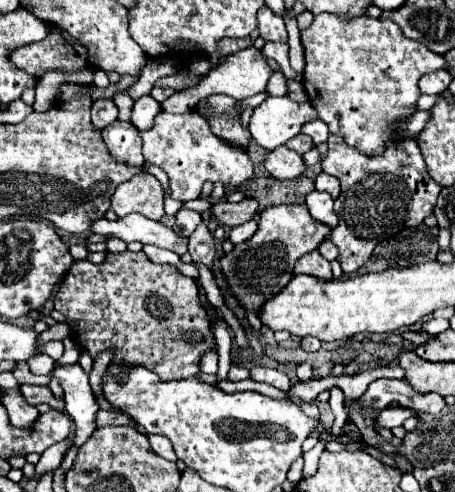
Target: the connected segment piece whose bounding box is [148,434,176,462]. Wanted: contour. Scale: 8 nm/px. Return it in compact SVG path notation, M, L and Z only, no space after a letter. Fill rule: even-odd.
M152 434L152 436L148 436L148 440L150 440L152 450L156 450L156 454L160 454L160 456L172 460L172 462L176 462L176 452L174 452L172 444L164 436L154 436Z

